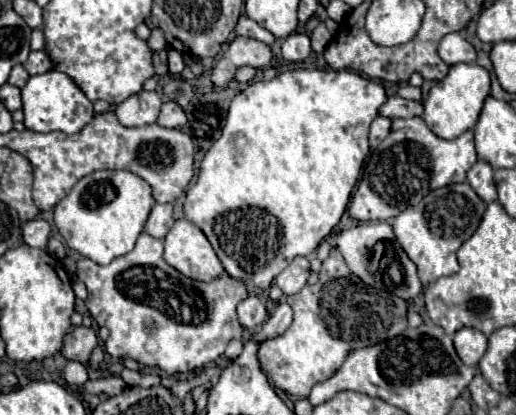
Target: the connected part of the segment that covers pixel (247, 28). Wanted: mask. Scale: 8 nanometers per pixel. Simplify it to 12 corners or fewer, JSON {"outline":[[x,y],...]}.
{"outline":[[240,16],[236,36],[256,38],[268,46],[274,36],[248,16]]}

